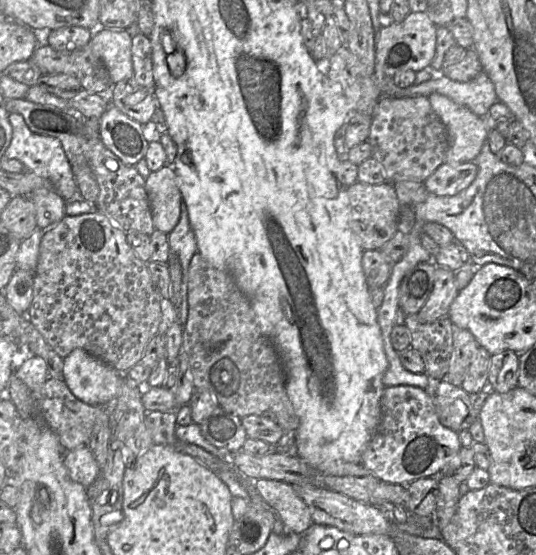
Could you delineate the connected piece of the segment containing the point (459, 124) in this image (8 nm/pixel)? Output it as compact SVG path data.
M432 93L427 98L447 129L448 149L445 162L458 164L473 161L495 124L444 95Z

